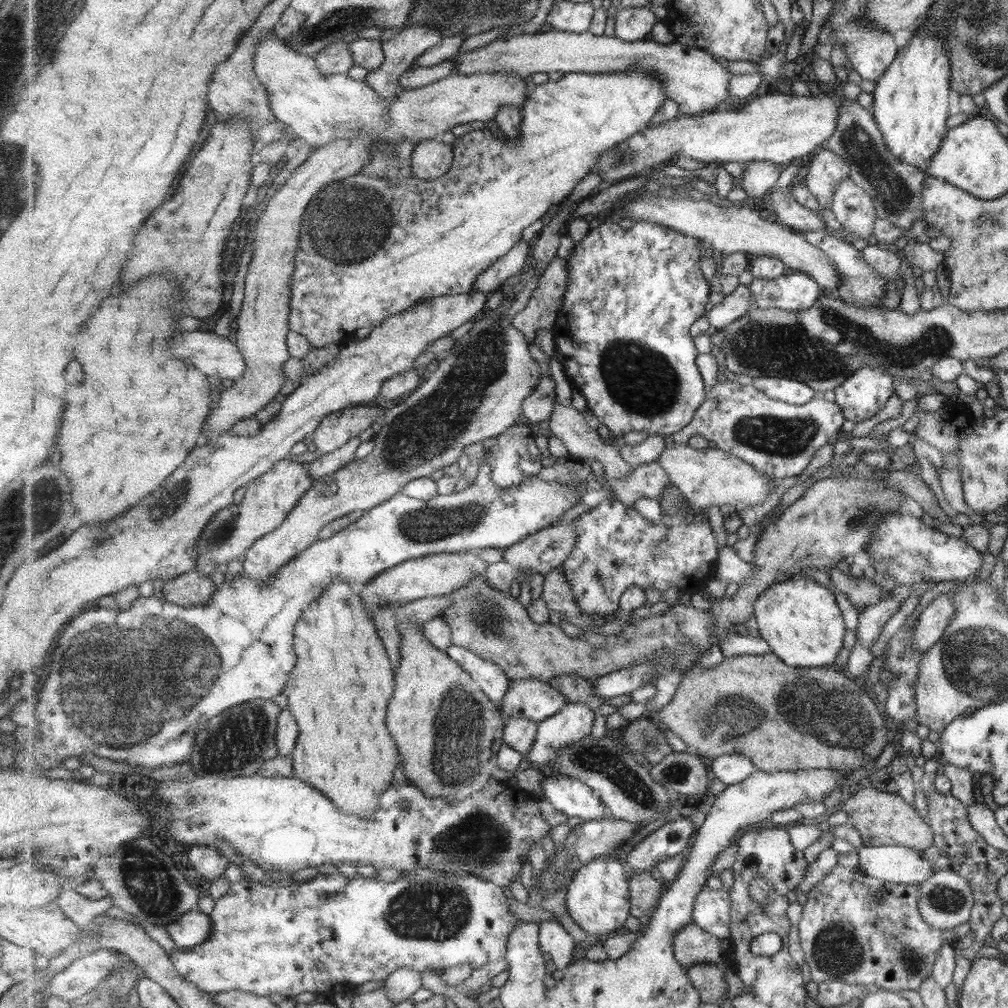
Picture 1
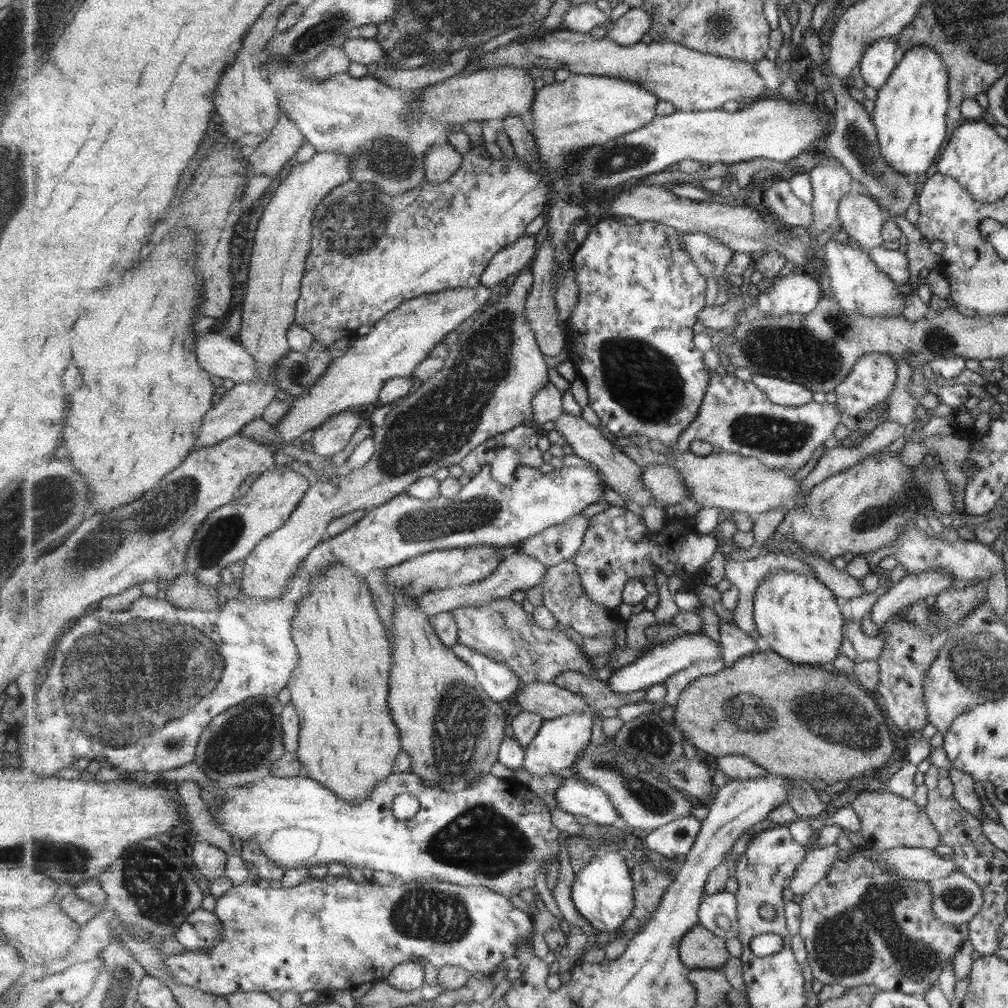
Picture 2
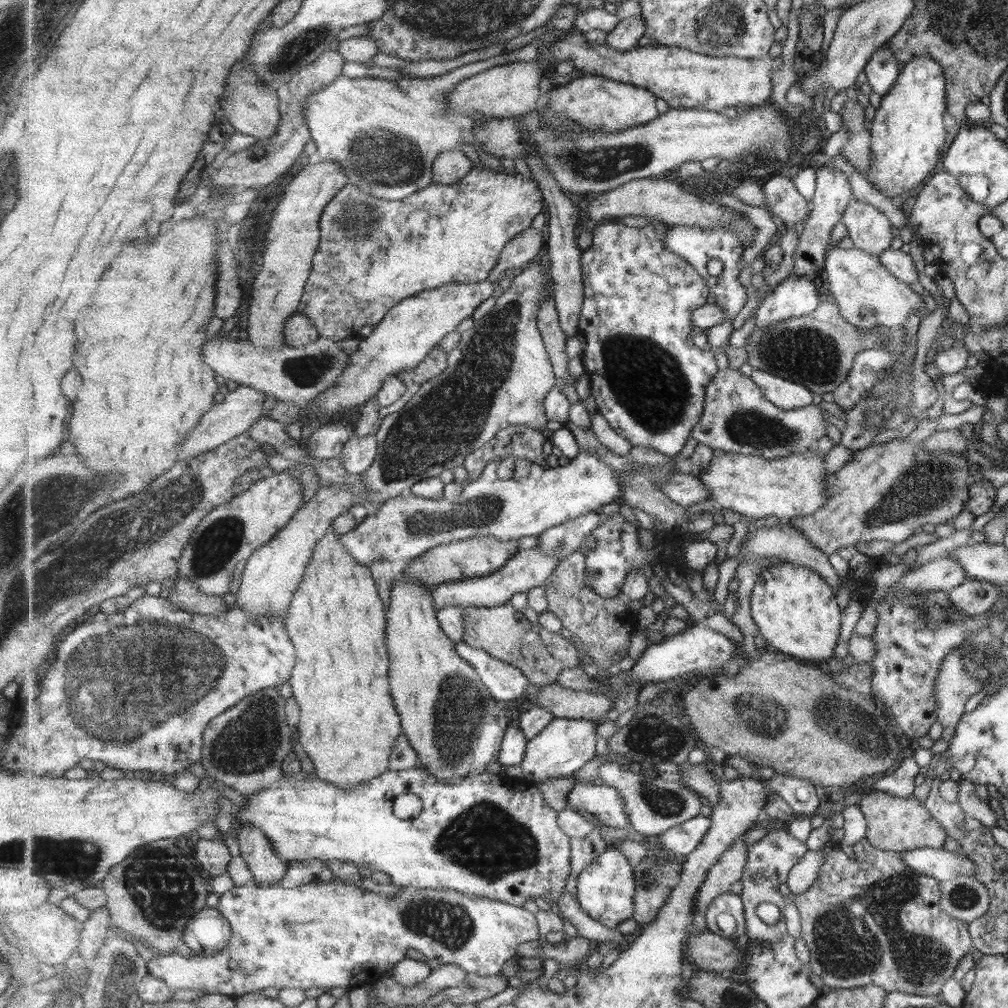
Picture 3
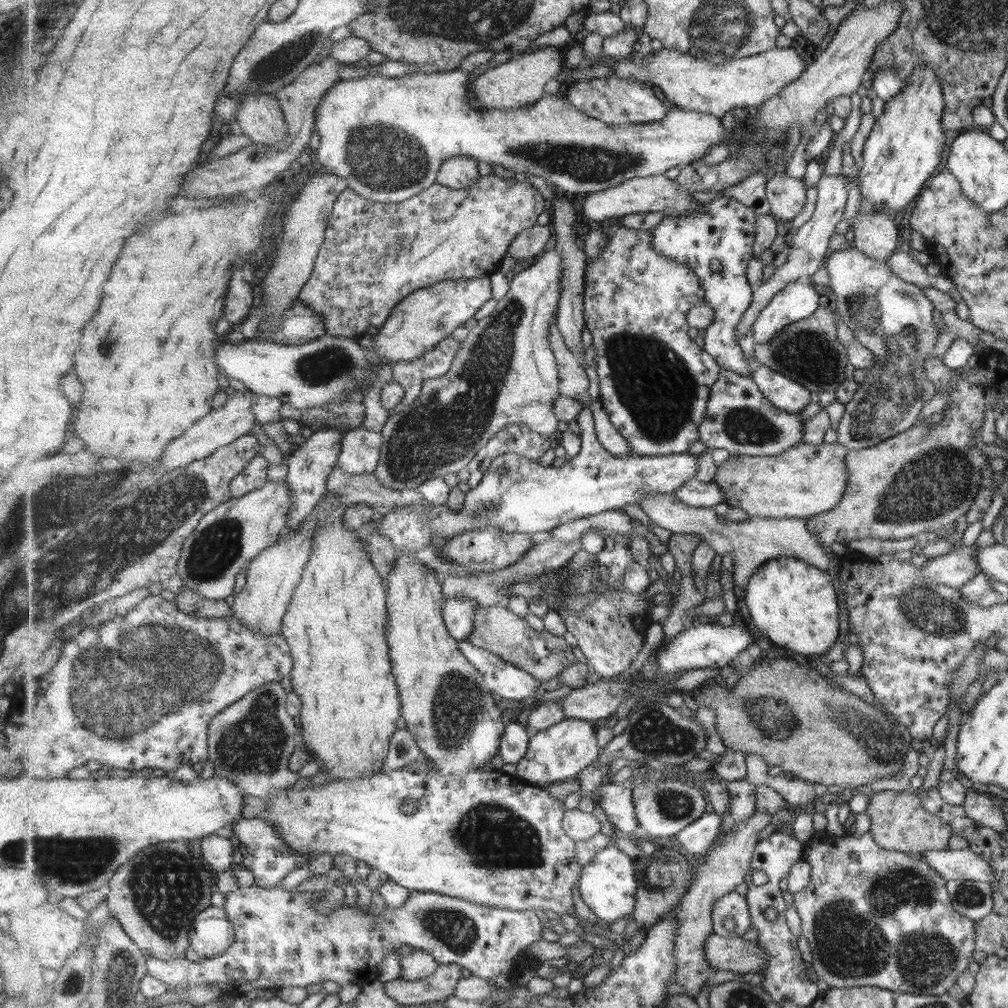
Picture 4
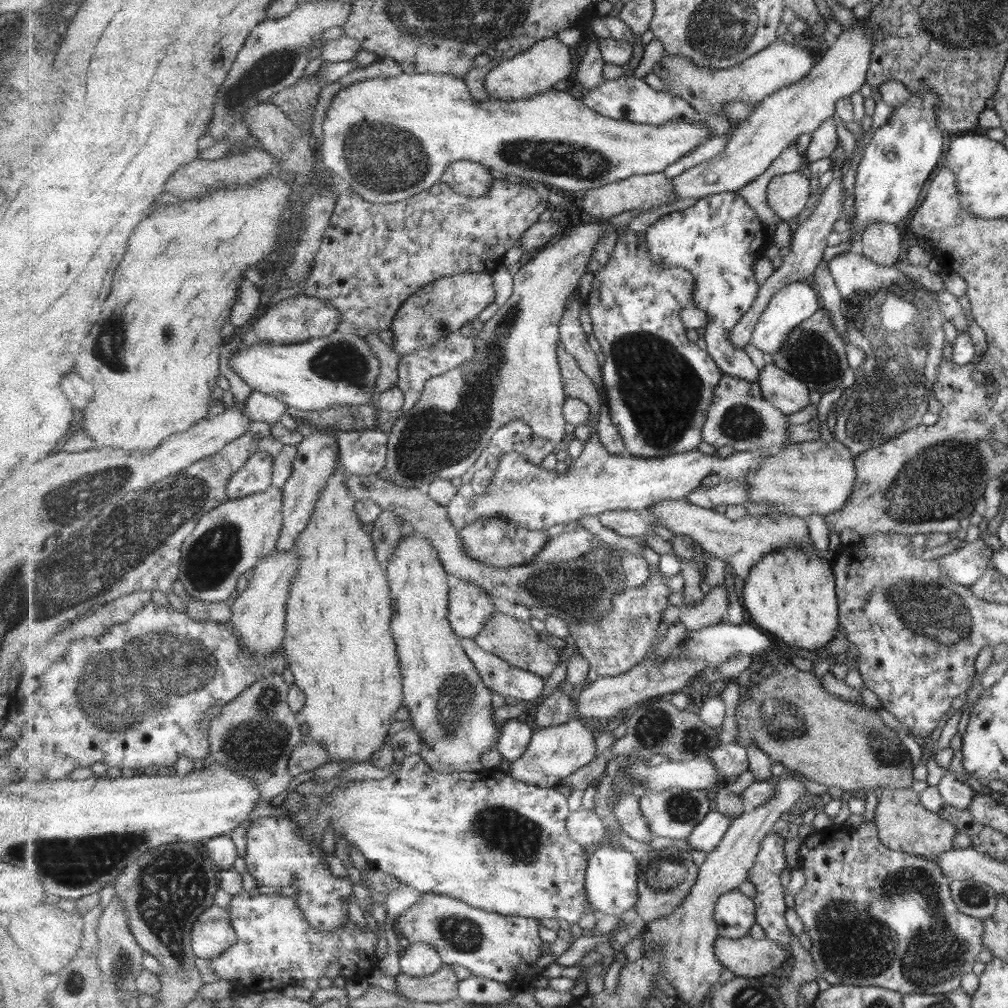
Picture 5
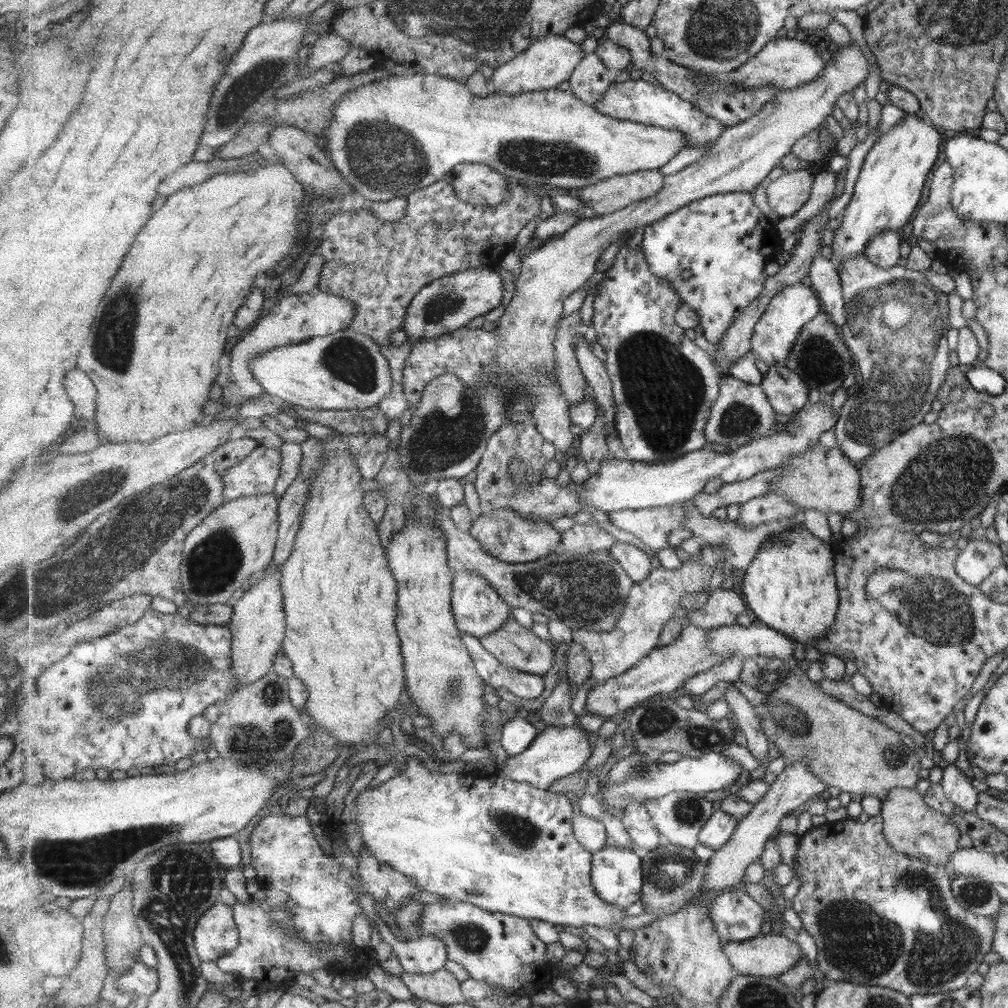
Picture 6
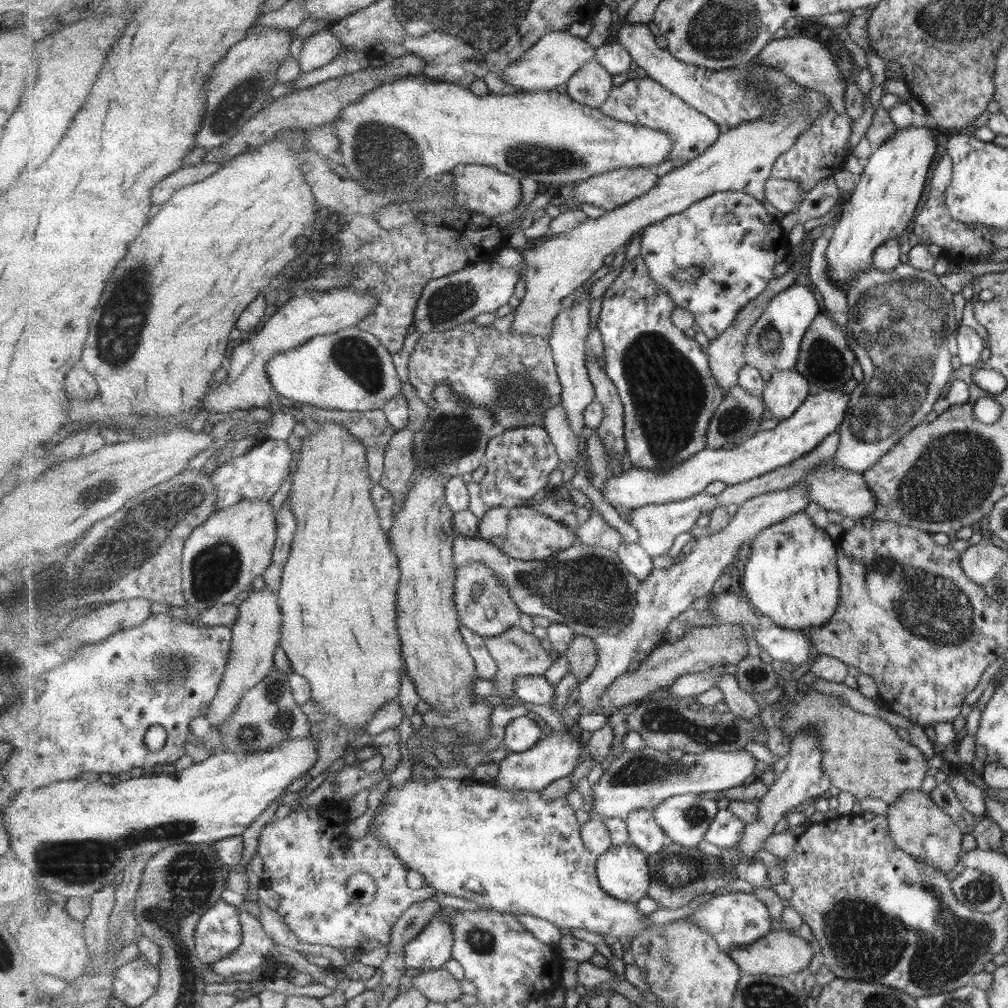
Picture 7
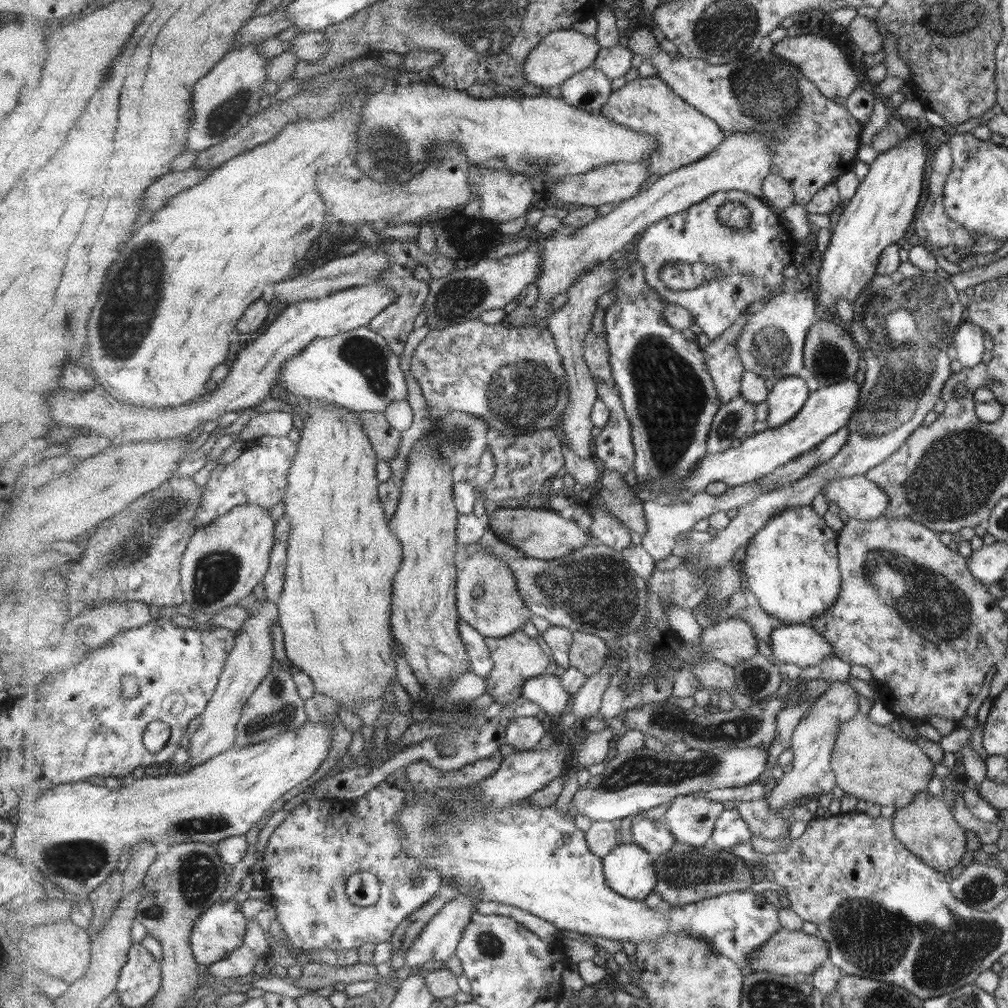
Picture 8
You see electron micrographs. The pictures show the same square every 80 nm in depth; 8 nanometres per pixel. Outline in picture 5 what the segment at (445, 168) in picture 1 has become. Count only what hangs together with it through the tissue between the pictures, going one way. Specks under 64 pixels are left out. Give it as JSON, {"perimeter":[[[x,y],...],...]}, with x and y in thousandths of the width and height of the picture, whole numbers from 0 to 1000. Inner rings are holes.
{"perimeter":[[[456,159],[447,162],[443,167],[438,181],[445,183],[451,190],[458,191],[459,194],[475,196],[481,194],[487,185],[493,181],[485,173],[485,168],[476,161],[468,159]]]}

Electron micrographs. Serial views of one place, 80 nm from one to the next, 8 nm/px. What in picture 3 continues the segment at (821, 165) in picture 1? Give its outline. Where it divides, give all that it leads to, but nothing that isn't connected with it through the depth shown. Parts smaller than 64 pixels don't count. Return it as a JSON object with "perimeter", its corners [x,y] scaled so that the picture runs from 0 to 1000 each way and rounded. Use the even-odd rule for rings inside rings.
{"perimeter":[[[811,166],[809,171],[809,194],[806,199],[807,206],[804,215],[800,218],[796,232],[793,234],[793,241],[789,247],[788,264],[781,275],[808,275],[809,268],[817,262],[816,254],[818,244],[822,242],[822,230],[824,226],[834,218],[834,210],[841,204],[844,196],[844,188],[840,182],[840,175],[832,169]]]}

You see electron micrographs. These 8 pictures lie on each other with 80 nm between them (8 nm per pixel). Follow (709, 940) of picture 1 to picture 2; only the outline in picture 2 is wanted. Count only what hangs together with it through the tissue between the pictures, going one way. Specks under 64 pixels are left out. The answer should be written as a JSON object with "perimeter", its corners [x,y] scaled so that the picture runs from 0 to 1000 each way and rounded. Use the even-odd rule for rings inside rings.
{"perimeter":[[[695,917],[686,921],[686,923],[678,929],[675,935],[675,948],[683,962],[690,961],[691,959],[715,961],[721,956],[721,952],[725,950],[723,942],[721,942],[721,937],[719,937],[719,931],[711,929]]]}

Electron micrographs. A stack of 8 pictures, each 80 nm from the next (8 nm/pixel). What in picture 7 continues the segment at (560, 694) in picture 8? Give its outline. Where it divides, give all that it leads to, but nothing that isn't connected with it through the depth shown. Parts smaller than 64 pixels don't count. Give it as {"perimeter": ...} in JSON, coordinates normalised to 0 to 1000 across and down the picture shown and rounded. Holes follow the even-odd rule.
{"perimeter":[[[533,670],[514,671],[510,677],[509,688],[519,695],[550,701],[552,681],[545,679],[543,673]]]}

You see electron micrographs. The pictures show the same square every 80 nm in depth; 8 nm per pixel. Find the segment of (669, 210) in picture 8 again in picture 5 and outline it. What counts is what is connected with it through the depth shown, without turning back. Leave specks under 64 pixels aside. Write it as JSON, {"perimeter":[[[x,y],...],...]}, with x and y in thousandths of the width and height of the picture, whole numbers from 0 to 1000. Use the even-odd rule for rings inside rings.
{"perimeter":[[[860,18],[852,19],[851,23],[844,28],[835,27],[835,32],[830,37],[822,39],[820,51],[816,55],[813,55],[813,63],[809,63],[808,69],[800,78],[795,79],[791,83],[783,87],[777,87],[775,90],[768,91],[768,94],[758,98],[751,104],[748,111],[740,119],[727,124],[725,135],[719,148],[715,154],[693,162],[688,167],[676,172],[674,175],[667,177],[666,181],[670,185],[671,194],[661,200],[662,203],[668,199],[676,198],[676,196],[699,196],[716,190],[732,190],[737,188],[741,183],[745,183],[747,179],[751,179],[753,175],[757,175],[763,165],[767,163],[770,157],[783,144],[789,144],[795,134],[808,132],[809,128],[818,117],[827,114],[828,101],[832,97],[842,96],[846,91],[852,90],[853,86],[859,82],[859,72],[863,66],[863,44],[864,32]],[[641,208],[618,210],[605,216],[605,218],[597,218],[598,221],[594,223],[592,221],[592,215],[583,215],[579,217],[577,221],[572,224],[563,225],[557,233],[555,233],[550,239],[548,239],[543,245],[535,248],[529,253],[522,255],[508,270],[509,272],[509,291],[505,297],[495,305],[493,312],[489,313],[484,319],[481,319],[478,327],[472,331],[472,341],[474,341],[474,352],[464,360],[461,360],[458,364],[453,364],[452,367],[445,368],[438,373],[427,375],[417,393],[417,399],[414,400],[408,409],[404,412],[398,409],[395,413],[394,420],[386,430],[386,438],[384,441],[384,458],[381,464],[387,472],[387,476],[391,476],[392,481],[401,482],[402,484],[418,484],[422,480],[428,480],[434,475],[447,475],[455,474],[459,472],[463,466],[468,466],[470,460],[473,458],[478,448],[482,446],[482,442],[486,439],[489,432],[499,425],[503,420],[506,420],[509,416],[517,416],[527,422],[529,429],[540,436],[545,436],[550,438],[553,444],[560,442],[564,436],[564,430],[561,429],[561,423],[563,423],[562,413],[560,412],[560,405],[562,401],[562,385],[558,376],[558,362],[555,361],[554,354],[554,339],[556,338],[556,325],[558,317],[561,315],[563,296],[574,286],[574,280],[578,276],[578,272],[582,270],[582,262],[586,258],[586,250],[590,248],[590,244],[594,242],[595,236],[606,227],[615,228],[616,226],[622,226],[622,222],[632,214],[632,212],[640,210]]]}

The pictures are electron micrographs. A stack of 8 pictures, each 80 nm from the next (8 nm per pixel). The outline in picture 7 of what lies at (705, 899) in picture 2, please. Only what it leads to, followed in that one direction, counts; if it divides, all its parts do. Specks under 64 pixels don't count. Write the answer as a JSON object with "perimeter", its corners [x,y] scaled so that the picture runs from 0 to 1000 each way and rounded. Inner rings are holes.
{"perimeter":[[[732,884],[705,890],[704,893],[693,899],[684,911],[688,912],[695,921],[701,922],[713,938],[723,946],[729,939],[741,939],[752,935],[759,928],[763,928],[767,921],[767,911],[765,911],[761,899],[755,893],[751,893],[748,886]]]}

